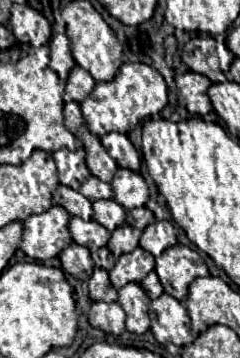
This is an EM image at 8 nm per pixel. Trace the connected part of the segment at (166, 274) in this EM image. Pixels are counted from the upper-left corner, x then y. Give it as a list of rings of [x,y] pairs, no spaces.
[[[171,246],[167,248],[159,258],[155,272],[165,288],[167,294],[171,294],[177,300],[185,300],[189,284],[199,276],[209,276],[207,264],[203,258],[187,248],[187,246]]]

